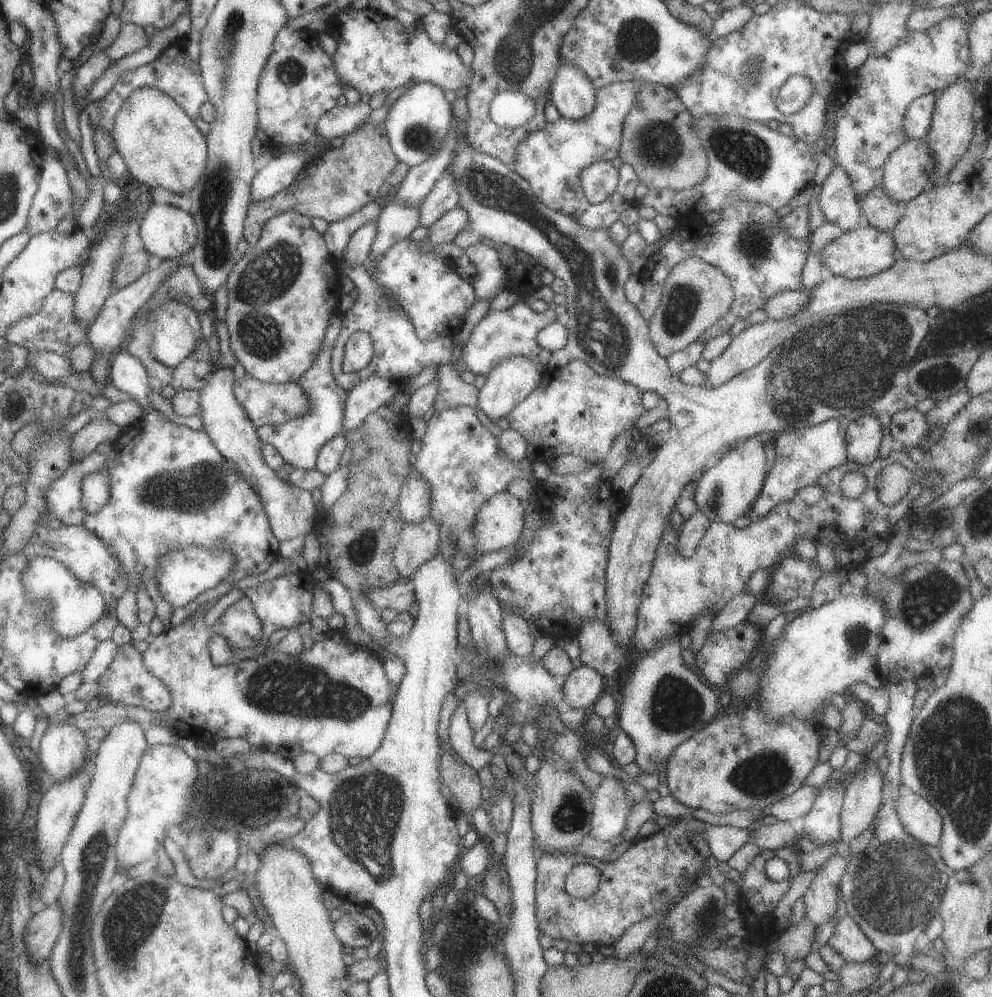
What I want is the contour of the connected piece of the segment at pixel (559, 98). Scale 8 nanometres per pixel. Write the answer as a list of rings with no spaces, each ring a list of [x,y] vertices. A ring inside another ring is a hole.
[[[560,63],[550,84],[549,102],[561,117],[576,121],[593,110],[595,91],[589,79],[576,66]]]

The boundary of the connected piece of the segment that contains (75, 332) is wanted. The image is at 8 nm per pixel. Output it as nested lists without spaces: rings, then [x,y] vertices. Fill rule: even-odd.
[[[55,288],[45,295],[37,312],[17,319],[4,330],[3,338],[12,345],[29,351],[51,351],[58,355],[68,353],[71,348],[86,338],[86,330],[82,329],[72,317],[73,294]]]

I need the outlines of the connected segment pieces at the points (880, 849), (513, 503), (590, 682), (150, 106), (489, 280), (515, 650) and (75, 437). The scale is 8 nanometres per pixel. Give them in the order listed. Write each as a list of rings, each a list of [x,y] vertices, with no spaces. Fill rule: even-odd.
[[[911,680],[887,683],[884,687],[888,694],[888,707],[883,715],[888,730],[884,746],[888,766],[882,774],[880,805],[873,816],[872,837],[859,854],[851,856],[838,886],[845,914],[857,924],[877,953],[891,956],[890,967],[903,968],[909,963],[919,934],[938,912],[940,896],[948,876],[954,872],[946,868],[934,846],[921,845],[899,825],[894,804],[901,788],[900,758],[913,719],[911,705],[916,689]]]
[[[507,492],[489,498],[473,518],[475,550],[486,554],[513,546],[519,539],[525,520],[525,508]]]
[[[584,665],[573,668],[561,681],[567,706],[570,709],[582,708],[587,712],[603,694],[605,683],[591,668]]]
[[[156,88],[135,89],[127,95],[113,117],[110,137],[131,178],[149,188],[161,187],[180,196],[189,192],[203,170],[205,137],[181,107]]]
[[[477,243],[464,250],[465,256],[476,270],[472,279],[474,300],[494,298],[503,286],[503,266],[495,248]]]
[[[508,612],[502,618],[501,631],[505,648],[510,654],[527,656],[531,653],[535,638],[530,632],[530,625],[523,618]]]
[[[96,413],[96,417],[71,435],[70,453],[73,462],[80,461],[92,453],[100,442],[113,442],[121,434],[123,428],[109,422],[101,413]]]

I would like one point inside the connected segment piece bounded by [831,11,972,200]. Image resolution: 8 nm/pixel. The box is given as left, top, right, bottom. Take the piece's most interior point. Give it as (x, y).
(868, 126)

